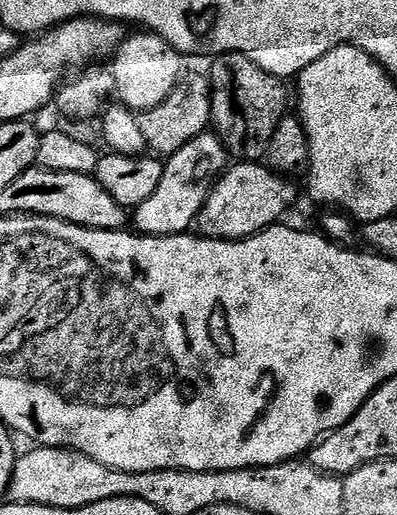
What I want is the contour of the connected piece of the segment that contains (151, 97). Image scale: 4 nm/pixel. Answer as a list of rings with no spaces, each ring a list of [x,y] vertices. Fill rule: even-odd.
[[[154,34],[142,35],[128,35],[119,45],[110,65],[111,73],[115,75],[115,96],[123,107],[136,113],[165,102],[165,98],[169,98],[169,94],[179,84],[185,72],[184,57],[172,44]]]

